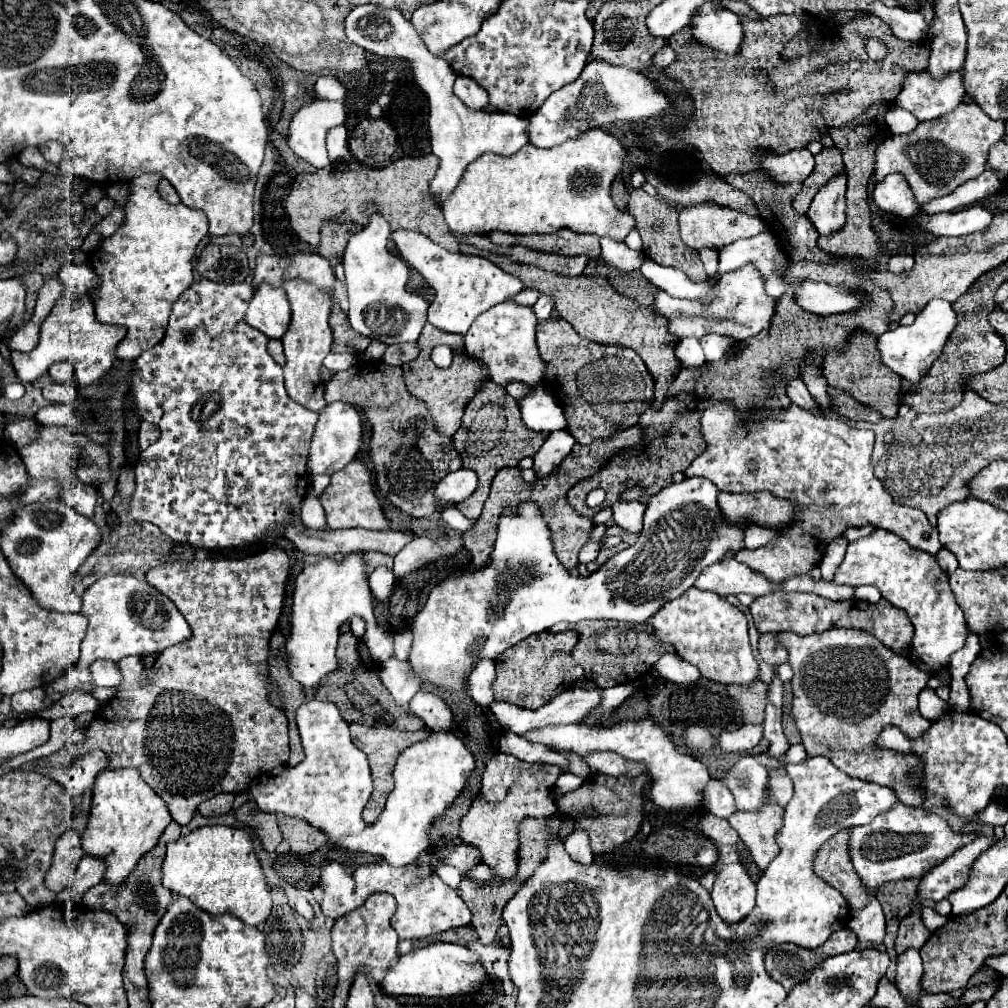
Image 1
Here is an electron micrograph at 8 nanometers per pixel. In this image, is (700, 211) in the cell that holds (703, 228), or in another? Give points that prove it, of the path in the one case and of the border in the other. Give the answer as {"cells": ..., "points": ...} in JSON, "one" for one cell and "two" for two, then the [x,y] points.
{"cells":"one","points":[[701,220]]}

